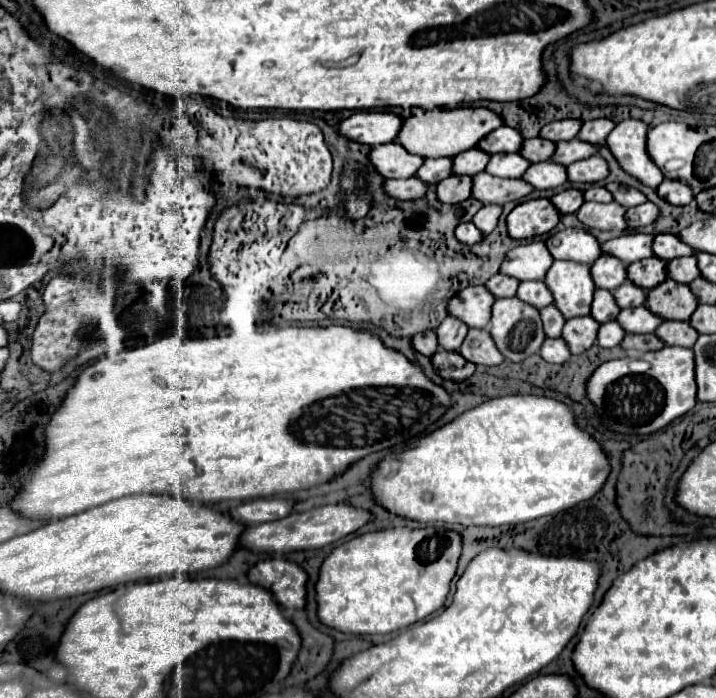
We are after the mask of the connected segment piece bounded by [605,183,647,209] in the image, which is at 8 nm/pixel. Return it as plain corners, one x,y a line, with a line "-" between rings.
607,183
605,187
611,191
613,201
617,201
619,205
623,205
627,209
637,207
637,205
647,201
647,197
637,189
631,189
631,187
625,187
625,185
619,185
619,183

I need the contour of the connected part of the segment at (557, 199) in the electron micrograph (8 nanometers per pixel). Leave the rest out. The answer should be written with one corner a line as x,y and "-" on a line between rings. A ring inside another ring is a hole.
567,189
567,191
561,191
555,197
551,197
551,203
555,205
555,209
561,215
571,215
571,213
579,211
579,207
583,205
583,193
579,189

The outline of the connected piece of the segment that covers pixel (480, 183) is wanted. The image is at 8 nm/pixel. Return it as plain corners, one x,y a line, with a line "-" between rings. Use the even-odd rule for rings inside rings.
483,171
473,177
471,197
481,201
483,205
487,205
487,203
503,205
507,201
517,201
517,199
529,195
531,191
533,191
533,187
529,187
529,183
525,183
523,179
497,179

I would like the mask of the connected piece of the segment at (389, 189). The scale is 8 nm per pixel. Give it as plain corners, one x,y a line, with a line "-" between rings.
409,177
409,179
387,179
383,183
383,191
389,197
397,199
397,201
407,201
407,199
423,197
425,191
427,191
427,185
421,183
415,177

